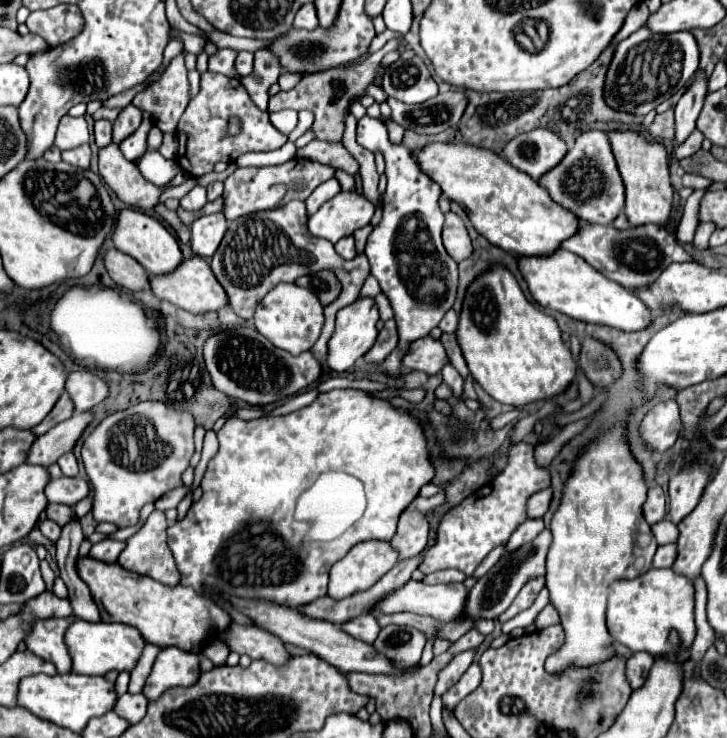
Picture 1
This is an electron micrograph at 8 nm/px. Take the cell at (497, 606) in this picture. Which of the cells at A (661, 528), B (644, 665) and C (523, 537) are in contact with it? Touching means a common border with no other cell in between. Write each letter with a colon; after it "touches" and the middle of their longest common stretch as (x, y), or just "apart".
A: apart
B: apart
C: touches (524, 544)

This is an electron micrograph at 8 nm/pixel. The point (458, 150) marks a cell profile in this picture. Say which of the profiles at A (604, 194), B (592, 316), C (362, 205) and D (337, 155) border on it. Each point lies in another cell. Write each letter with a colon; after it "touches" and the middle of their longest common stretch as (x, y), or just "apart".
A: touches (558, 203)
B: touches (540, 256)
C: apart
D: apart

